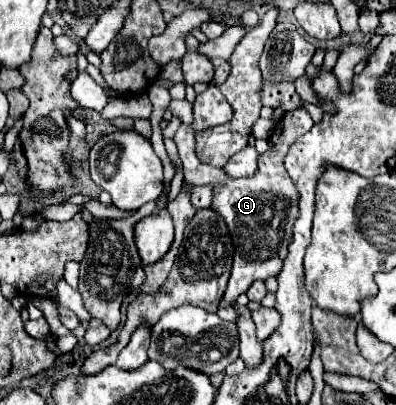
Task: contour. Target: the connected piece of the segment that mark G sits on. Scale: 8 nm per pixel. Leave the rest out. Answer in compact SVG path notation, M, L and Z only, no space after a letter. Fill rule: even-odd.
M306 109L286 111L284 119L276 123L270 139L268 149L258 157L258 171L254 177L242 177L234 179L224 173L224 169L204 165L196 159L194 153L194 131L190 125L180 125L178 133L174 135L174 143L178 145L180 159L184 163L184 181L192 185L210 185L212 191L212 209L216 209L232 235L232 243L236 247L234 251L234 265L232 275L226 287L224 305L230 305L238 295L248 291L248 287L254 281L266 281L268 277L278 277L282 271L282 261L288 255L288 245L292 243L292 223L298 215L298 191L292 183L290 175L284 169L284 155L288 147L298 139L302 133L306 133L314 125L312 117Z

